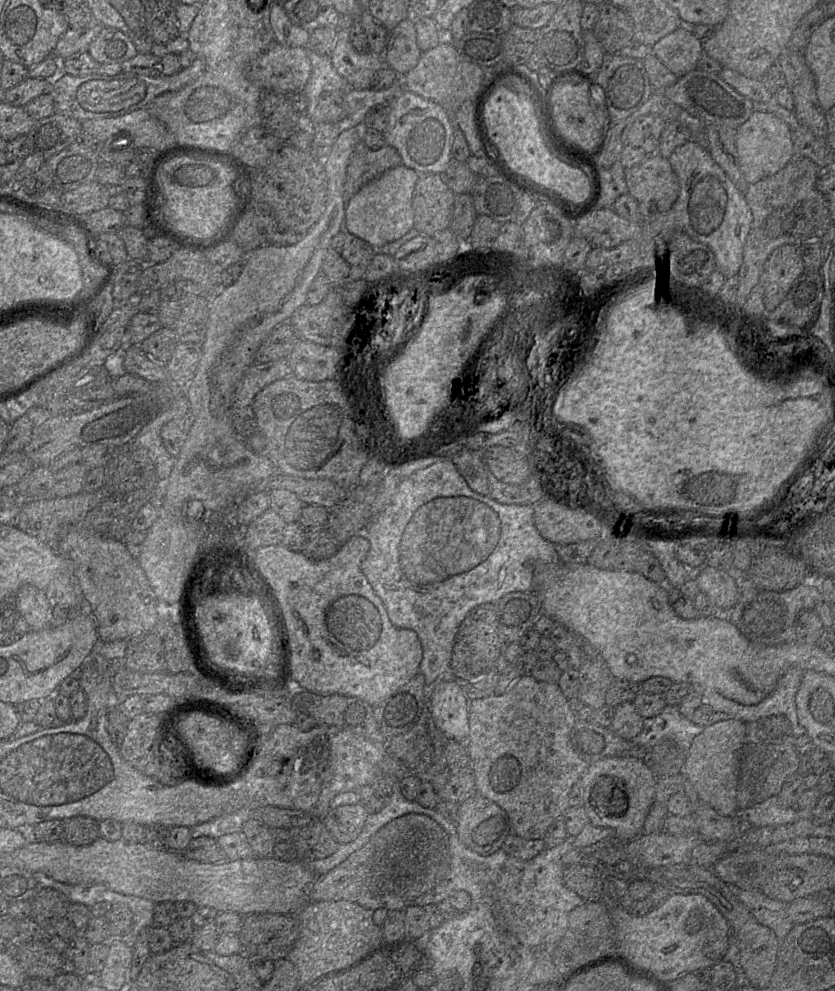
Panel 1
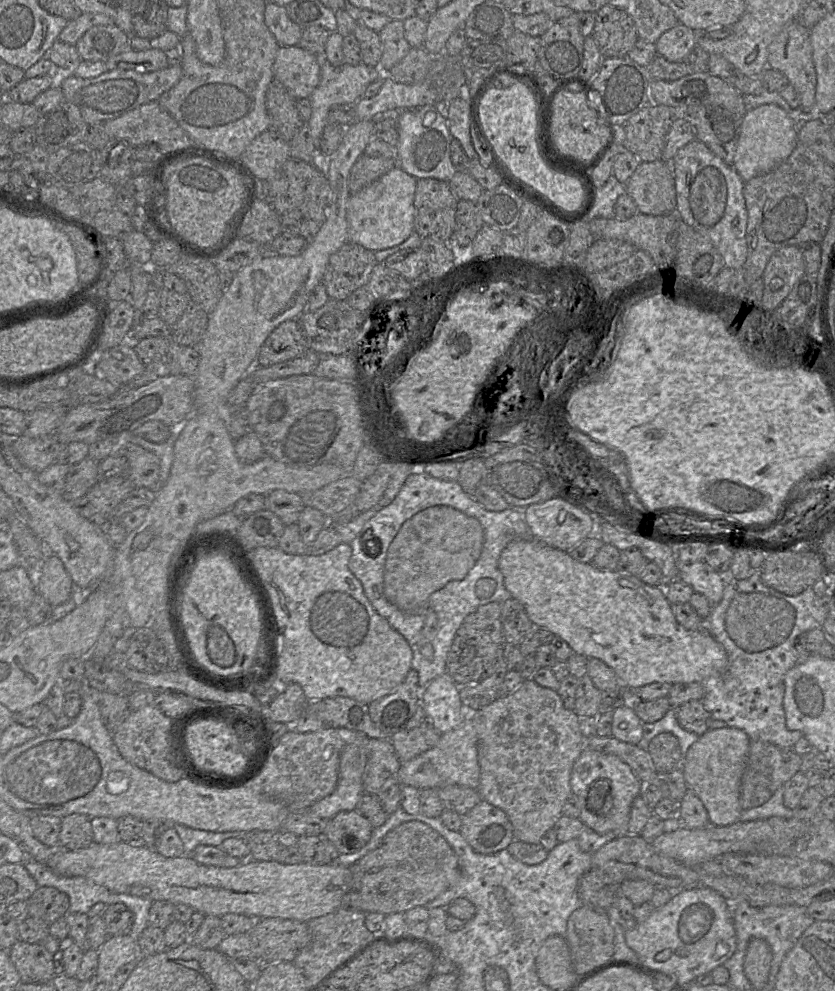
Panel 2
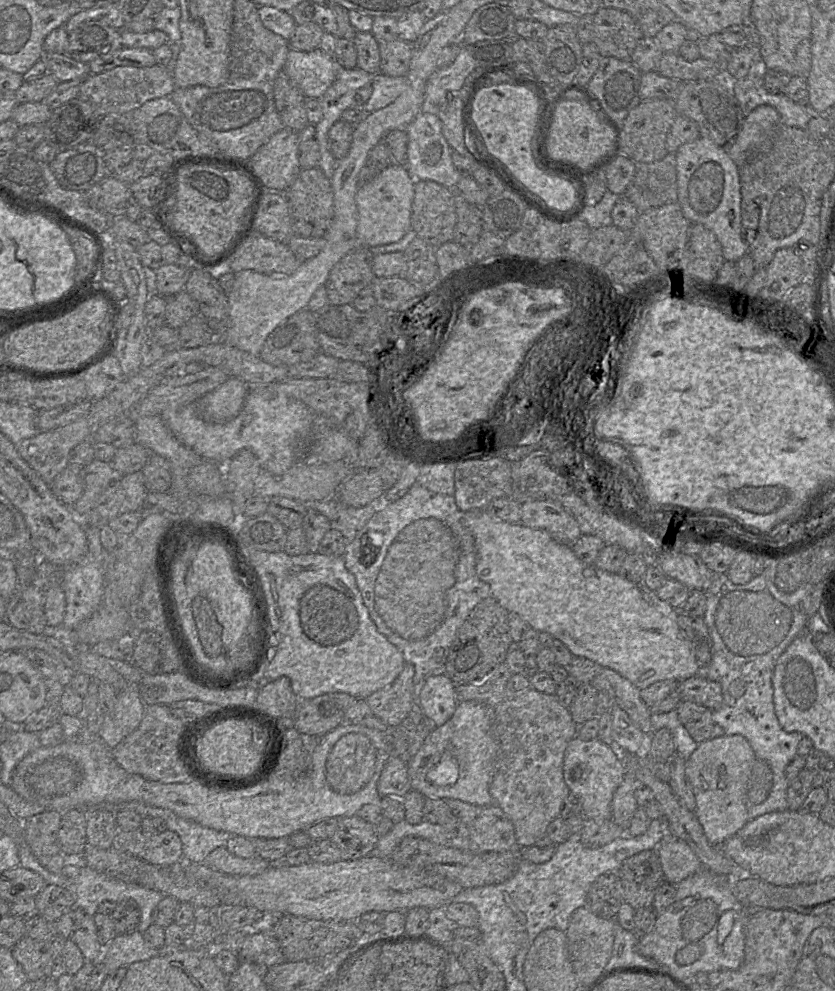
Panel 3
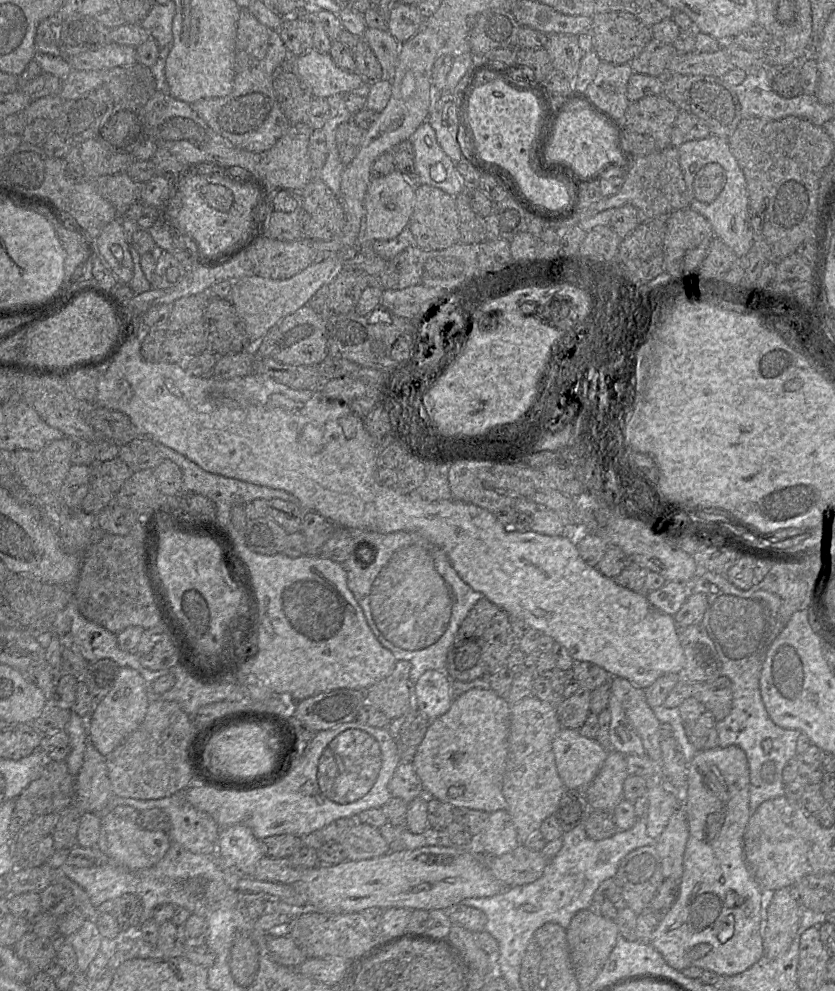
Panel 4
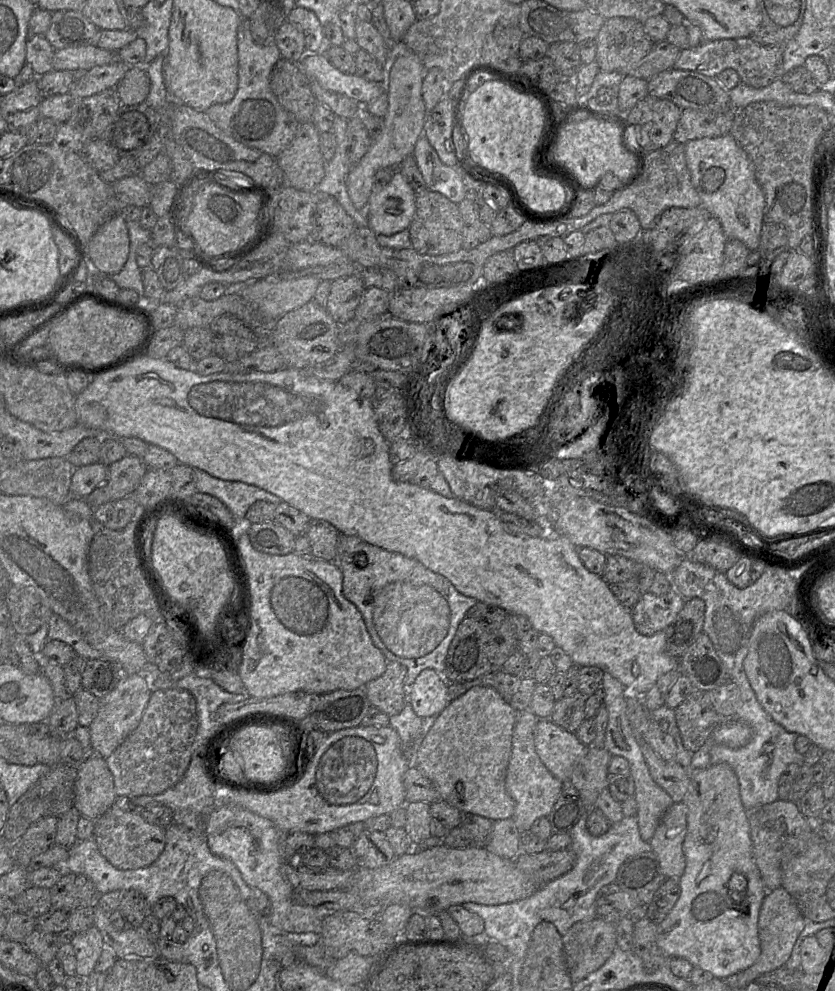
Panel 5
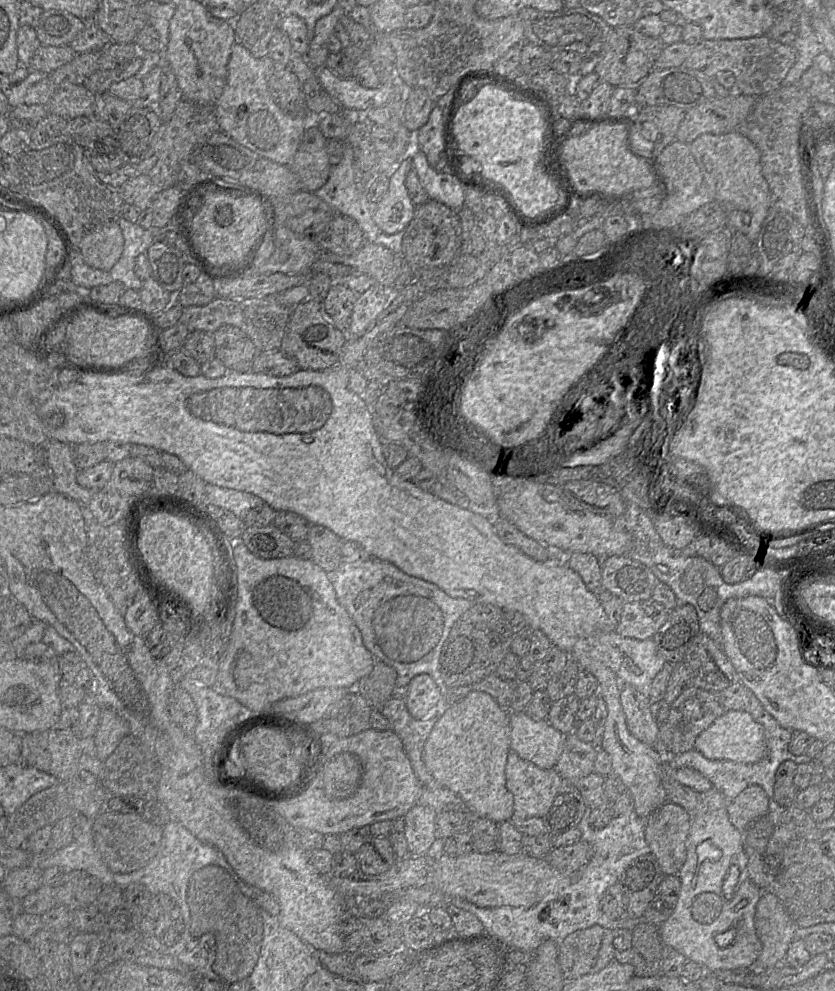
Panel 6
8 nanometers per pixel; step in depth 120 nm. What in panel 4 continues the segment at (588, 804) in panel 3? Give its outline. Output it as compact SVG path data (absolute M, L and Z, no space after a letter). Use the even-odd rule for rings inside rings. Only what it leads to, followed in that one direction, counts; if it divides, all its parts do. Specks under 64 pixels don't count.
M562 728L552 742L559 777L566 788L585 790L600 771L608 751L596 739L582 736L577 729Z

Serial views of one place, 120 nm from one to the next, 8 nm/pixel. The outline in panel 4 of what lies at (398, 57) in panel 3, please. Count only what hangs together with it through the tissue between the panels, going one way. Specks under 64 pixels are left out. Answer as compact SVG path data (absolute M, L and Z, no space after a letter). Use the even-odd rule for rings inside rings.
M366 28L363 33L364 39L372 49L376 59L384 71L384 78L392 84L392 73L396 66L400 43L385 30Z

